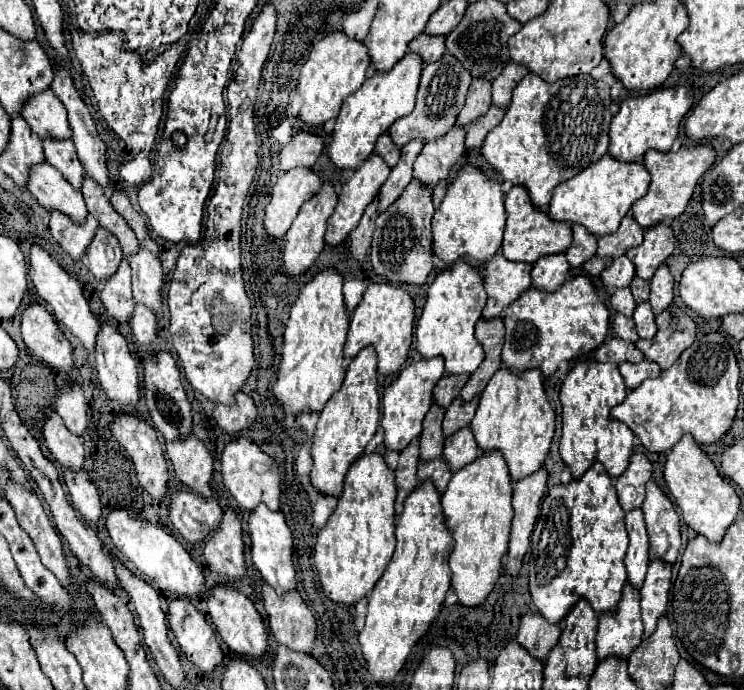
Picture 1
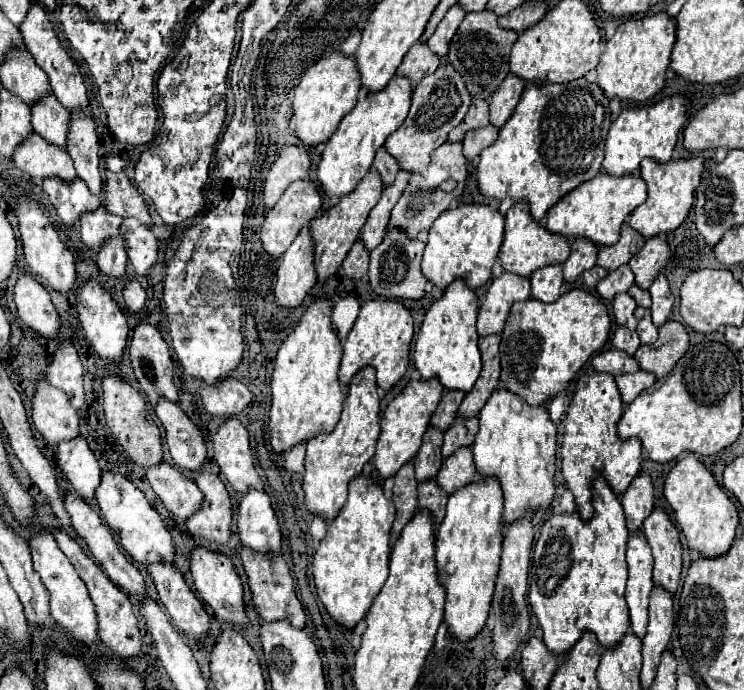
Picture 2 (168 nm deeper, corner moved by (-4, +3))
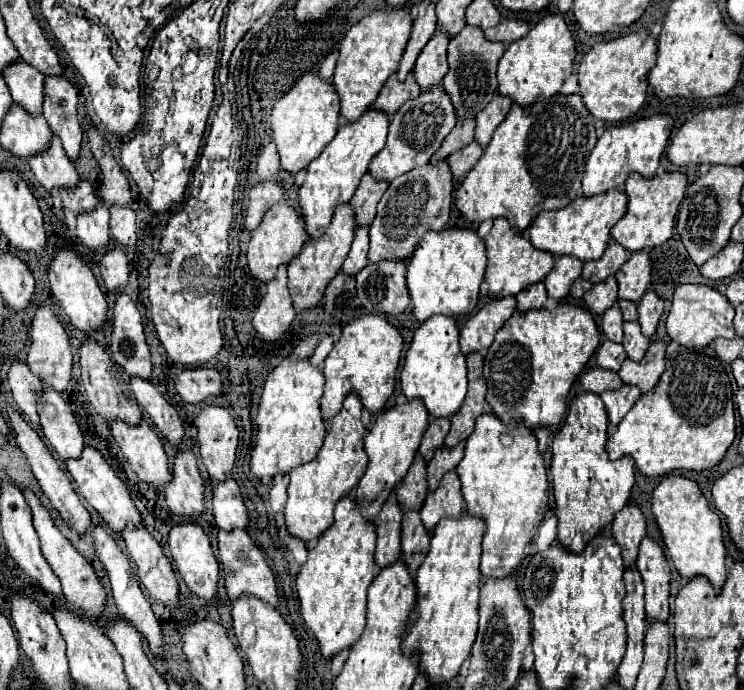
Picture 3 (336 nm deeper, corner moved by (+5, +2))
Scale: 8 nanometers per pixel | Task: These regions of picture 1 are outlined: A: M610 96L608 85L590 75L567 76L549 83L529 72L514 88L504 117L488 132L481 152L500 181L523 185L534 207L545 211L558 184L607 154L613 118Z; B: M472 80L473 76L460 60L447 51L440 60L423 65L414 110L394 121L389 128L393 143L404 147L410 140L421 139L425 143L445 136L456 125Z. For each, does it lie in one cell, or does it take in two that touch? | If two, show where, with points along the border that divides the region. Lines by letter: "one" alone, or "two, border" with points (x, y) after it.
A: one
B: one

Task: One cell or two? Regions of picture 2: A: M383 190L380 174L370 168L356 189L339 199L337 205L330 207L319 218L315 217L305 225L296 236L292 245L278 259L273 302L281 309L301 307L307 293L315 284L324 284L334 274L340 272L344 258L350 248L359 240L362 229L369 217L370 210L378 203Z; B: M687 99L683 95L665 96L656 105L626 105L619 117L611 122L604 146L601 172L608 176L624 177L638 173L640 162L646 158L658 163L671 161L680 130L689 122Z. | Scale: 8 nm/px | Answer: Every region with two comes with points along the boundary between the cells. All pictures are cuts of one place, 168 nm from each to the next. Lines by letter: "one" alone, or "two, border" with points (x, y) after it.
A: two, border (309, 224), (307, 228), (311, 239), (312, 258), (318, 282)
B: one

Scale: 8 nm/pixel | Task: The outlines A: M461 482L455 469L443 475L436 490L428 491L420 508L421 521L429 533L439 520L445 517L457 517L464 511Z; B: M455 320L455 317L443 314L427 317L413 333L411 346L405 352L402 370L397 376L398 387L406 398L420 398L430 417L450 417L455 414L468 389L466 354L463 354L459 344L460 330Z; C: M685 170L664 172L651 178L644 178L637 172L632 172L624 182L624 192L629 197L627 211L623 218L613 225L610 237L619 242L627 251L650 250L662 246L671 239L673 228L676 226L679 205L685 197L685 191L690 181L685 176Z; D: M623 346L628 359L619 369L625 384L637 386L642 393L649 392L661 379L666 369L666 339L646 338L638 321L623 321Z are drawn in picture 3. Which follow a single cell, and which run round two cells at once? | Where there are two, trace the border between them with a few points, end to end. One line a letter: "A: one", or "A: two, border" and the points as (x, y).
A: one
B: one
C: one
D: two, border (652, 339), (640, 359), (628, 358)

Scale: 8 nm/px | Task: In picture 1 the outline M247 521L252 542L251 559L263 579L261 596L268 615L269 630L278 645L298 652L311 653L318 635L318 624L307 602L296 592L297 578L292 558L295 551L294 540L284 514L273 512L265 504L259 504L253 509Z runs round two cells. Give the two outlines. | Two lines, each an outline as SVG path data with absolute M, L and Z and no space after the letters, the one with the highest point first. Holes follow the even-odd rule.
M265 504L257 505L249 519L250 554L255 568L261 574L263 583L275 590L278 595L296 591L297 578L292 554L294 549L293 534L286 523L283 512L273 512Z
M266 583L262 584L261 591L269 630L278 645L311 653L318 635L318 624L307 602L296 591L278 595Z

